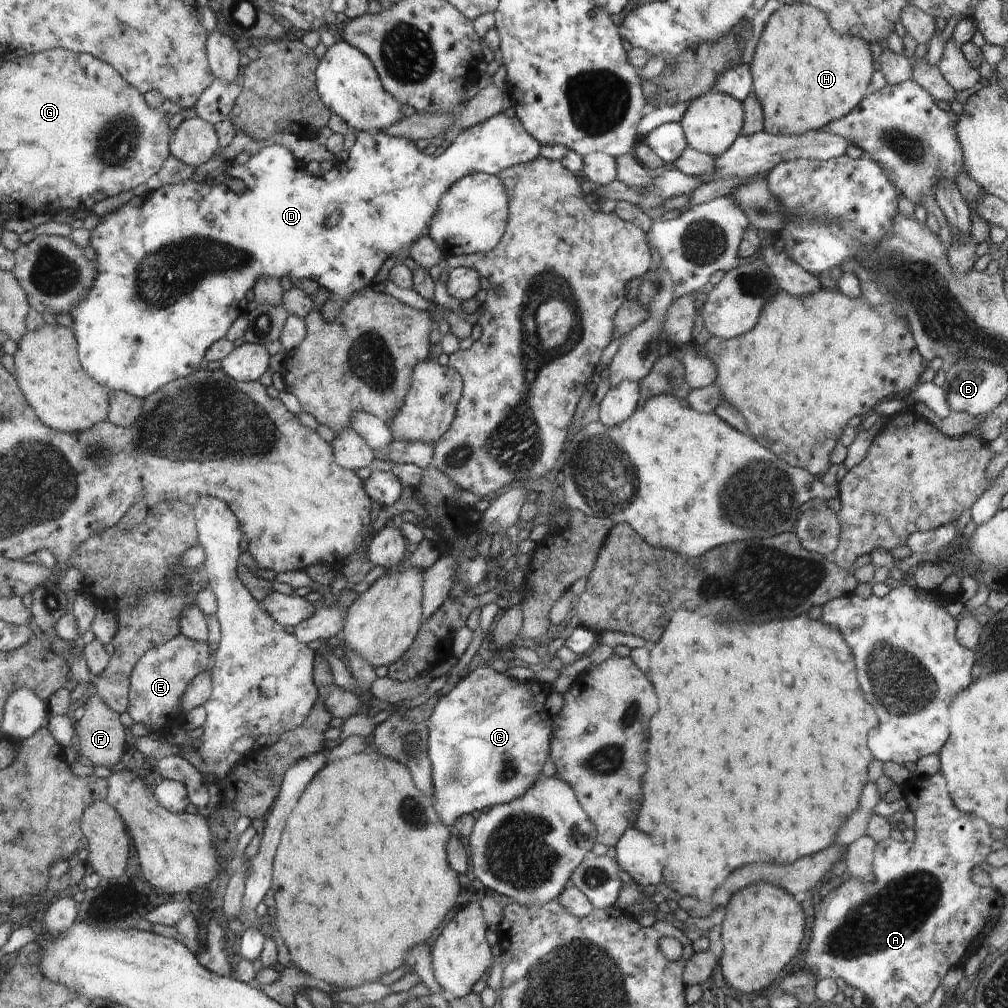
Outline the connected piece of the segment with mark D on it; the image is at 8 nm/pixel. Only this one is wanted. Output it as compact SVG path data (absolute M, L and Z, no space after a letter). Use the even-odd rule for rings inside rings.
M504 112L461 132L440 156L434 156L434 154L426 156L416 147L414 141L404 137L393 137L384 131L357 131L355 137L356 143L349 151L348 160L336 162L332 170L324 172L320 177L312 175L304 168L295 166L295 155L286 147L270 145L251 155L244 166L235 161L230 162L231 170L228 170L231 177L230 183L207 184L206 180L188 179L178 184L162 185L147 194L147 198L140 206L126 204L118 207L115 211L99 216L99 223L90 230L88 244L94 248L96 253L94 286L87 290L86 296L71 314L74 319L72 329L78 340L80 362L87 373L107 390L124 391L145 399L177 378L184 378L198 372L200 362L206 356L207 350L217 340L226 336L226 332L230 330L233 322L258 306L255 300L248 301L242 300L242 298L244 298L244 292L248 292L256 284L256 280L260 281L260 278L264 277L276 277L280 280L282 276L293 274L299 279L315 280L326 289L328 294L331 294L327 296L328 301L322 306L321 312L326 322L332 322L337 315L342 314L342 310L352 298L362 293L368 286L376 286L374 282L376 282L376 278L380 278L380 270L384 270L384 266L388 266L388 258L397 258L399 261L412 258L412 245L416 240L428 236L430 223L436 214L440 198L454 182L472 173L497 175L511 166L534 161L536 157L540 156L540 147L542 146L523 126L517 116L508 117Z

